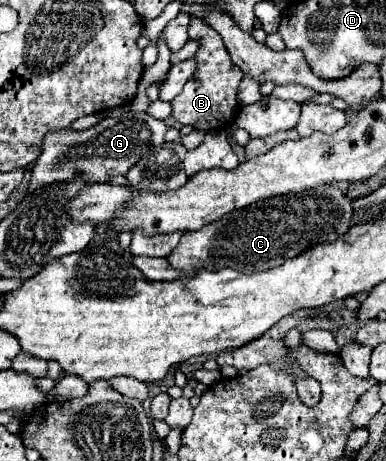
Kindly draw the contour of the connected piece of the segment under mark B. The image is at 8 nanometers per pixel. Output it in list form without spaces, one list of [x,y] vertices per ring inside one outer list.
[[[192,17],[192,25],[188,27],[190,39],[200,39],[202,47],[194,55],[198,59],[198,69],[192,75],[192,79],[184,85],[184,91],[172,101],[172,115],[182,125],[190,125],[192,129],[212,131],[212,129],[226,129],[240,107],[236,93],[238,85],[244,77],[238,65],[232,65],[232,59],[228,57],[228,51],[224,49],[224,43],[220,41],[220,35],[206,25],[202,19]]]

